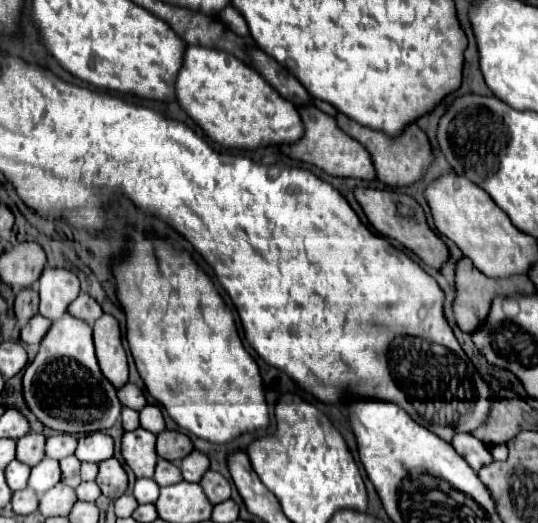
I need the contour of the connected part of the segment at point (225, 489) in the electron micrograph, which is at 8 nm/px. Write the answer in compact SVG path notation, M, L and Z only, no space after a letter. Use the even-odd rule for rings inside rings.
M209 470L209 472L203 476L201 488L203 488L203 492L207 494L207 498L211 498L213 504L225 502L225 500L231 496L231 484L229 484L219 472L213 472L213 470Z

